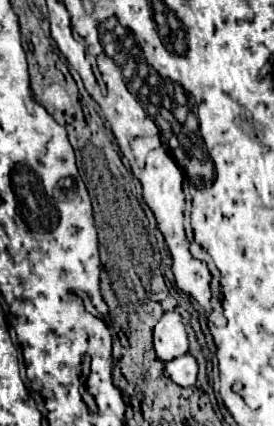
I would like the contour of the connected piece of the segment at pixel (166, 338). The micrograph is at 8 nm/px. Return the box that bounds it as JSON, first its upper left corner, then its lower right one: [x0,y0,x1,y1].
[154,313,188,363]

